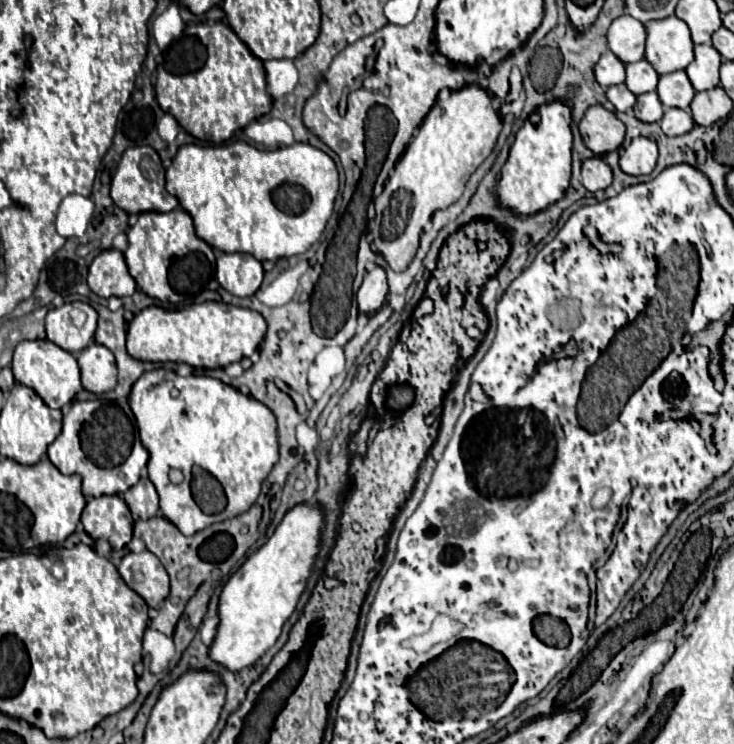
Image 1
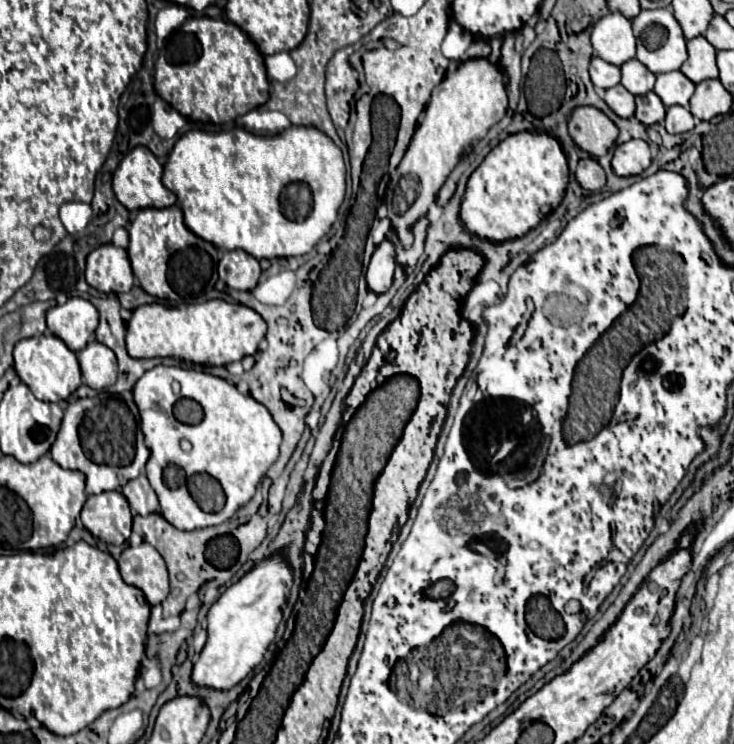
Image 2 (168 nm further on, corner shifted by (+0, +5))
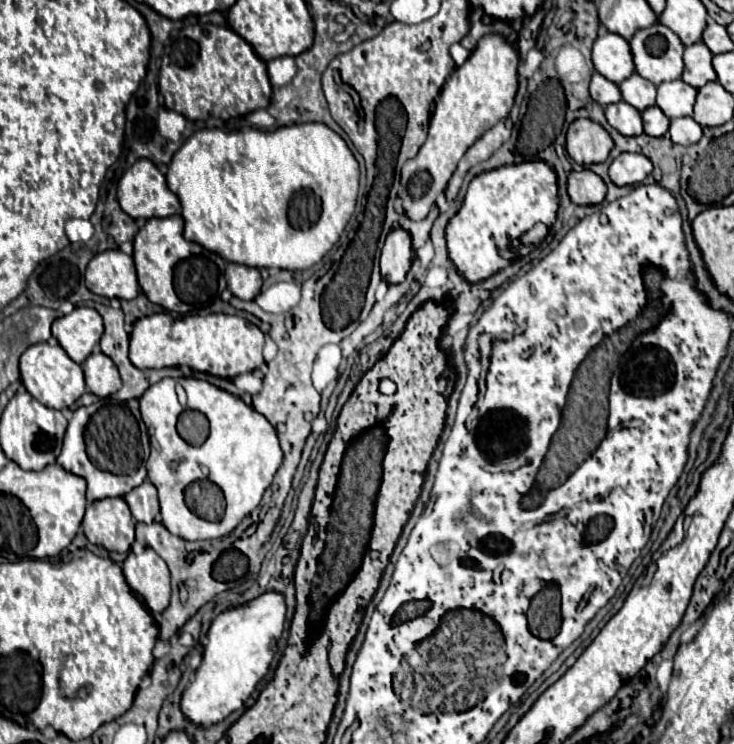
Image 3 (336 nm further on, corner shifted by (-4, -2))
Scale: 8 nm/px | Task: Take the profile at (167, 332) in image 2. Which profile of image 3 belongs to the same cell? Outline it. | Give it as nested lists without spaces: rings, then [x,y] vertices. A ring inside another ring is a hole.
[[[155,313],[135,321],[129,340],[129,359],[139,369],[161,369],[187,365],[195,371],[233,379],[259,369],[263,361],[265,335],[259,327],[238,315],[224,313],[186,314],[176,319],[169,313]]]

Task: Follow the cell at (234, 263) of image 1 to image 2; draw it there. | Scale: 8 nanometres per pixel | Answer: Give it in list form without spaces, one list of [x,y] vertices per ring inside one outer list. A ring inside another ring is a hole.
[[[243,250],[223,252],[221,260],[217,262],[219,278],[235,290],[253,290],[261,276],[259,260]]]

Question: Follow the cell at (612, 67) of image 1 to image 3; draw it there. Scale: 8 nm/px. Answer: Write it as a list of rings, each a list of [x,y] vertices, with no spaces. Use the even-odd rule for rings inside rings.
[[[593,73],[591,77],[591,85],[589,85],[589,93],[591,93],[591,99],[595,103],[599,103],[601,107],[607,107],[611,103],[619,103],[621,101],[621,93],[619,93],[619,87],[611,81],[607,81],[603,75],[599,73]]]

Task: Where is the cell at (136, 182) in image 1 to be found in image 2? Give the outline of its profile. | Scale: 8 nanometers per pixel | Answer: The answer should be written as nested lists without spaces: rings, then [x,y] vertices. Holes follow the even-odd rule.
[[[145,146],[133,148],[117,166],[115,174],[112,175],[112,189],[117,196],[117,200],[127,208],[127,210],[139,210],[139,208],[167,208],[177,202],[175,194],[165,188],[161,182],[161,164],[153,156],[153,152]]]

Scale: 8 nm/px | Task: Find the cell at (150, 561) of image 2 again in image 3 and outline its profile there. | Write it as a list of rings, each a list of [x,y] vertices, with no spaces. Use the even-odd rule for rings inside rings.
[[[145,549],[135,555],[129,553],[123,563],[123,575],[127,585],[143,597],[145,605],[153,613],[161,613],[169,605],[171,577],[165,561],[153,551]]]

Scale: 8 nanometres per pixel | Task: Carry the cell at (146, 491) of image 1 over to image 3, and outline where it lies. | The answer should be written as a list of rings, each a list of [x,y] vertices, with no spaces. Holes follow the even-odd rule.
[[[143,481],[143,485],[135,487],[123,499],[127,501],[136,522],[153,523],[157,519],[159,501],[157,501],[157,489],[151,481]]]

